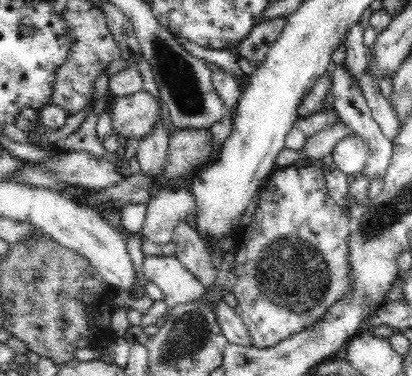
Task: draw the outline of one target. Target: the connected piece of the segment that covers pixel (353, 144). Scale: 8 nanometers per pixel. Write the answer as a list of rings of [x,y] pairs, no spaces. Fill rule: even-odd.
[[[349,136],[334,146],[334,165],[345,175],[357,176],[365,169],[368,162],[369,150],[365,141],[359,136]]]

